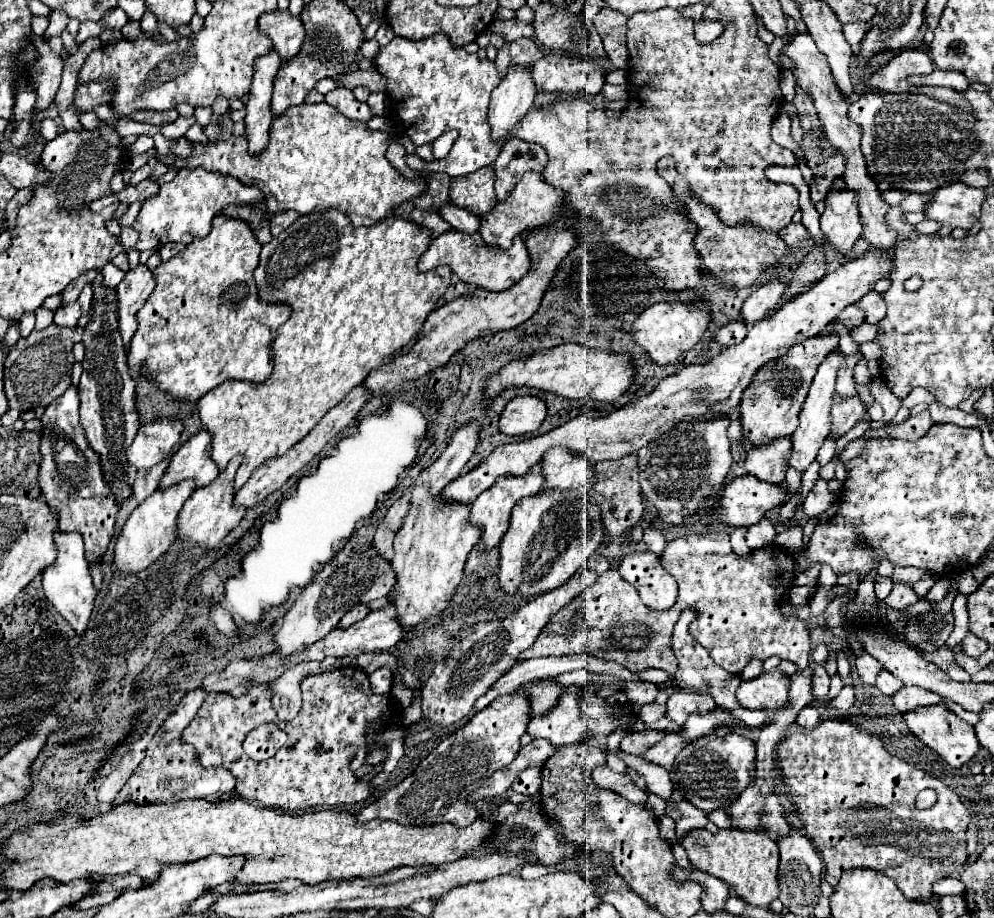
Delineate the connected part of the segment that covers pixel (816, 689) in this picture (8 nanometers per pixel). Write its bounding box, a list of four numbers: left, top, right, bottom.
[813,666,829,700]

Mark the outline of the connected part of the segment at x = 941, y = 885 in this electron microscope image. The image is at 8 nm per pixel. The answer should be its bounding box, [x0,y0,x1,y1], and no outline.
[933,876,965,896]

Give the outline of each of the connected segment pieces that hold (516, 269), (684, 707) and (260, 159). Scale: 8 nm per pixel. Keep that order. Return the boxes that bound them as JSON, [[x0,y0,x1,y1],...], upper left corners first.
[[419,230,531,292],[665,692,715,724],[155,102,427,228]]

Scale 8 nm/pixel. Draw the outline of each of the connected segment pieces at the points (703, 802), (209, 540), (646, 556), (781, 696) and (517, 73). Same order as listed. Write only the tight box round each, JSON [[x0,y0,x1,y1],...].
[[671,734,755,812],[177,456,247,548],[617,552,677,610],[737,670,789,710],[489,66,537,140]]

